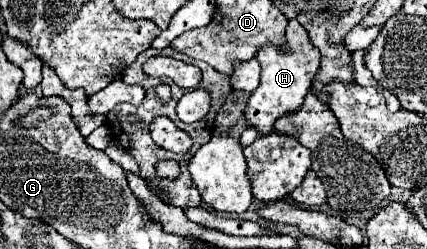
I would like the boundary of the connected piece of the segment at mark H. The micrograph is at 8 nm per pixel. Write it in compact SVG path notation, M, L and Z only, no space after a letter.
M290 20L286 26L286 52L280 52L274 46L264 46L256 58L262 64L262 80L246 104L244 118L252 128L258 130L260 136L266 136L274 132L274 124L278 118L294 114L302 108L304 96L310 92L312 80L320 68L320 52L310 44L308 34L300 26L300 22Z

